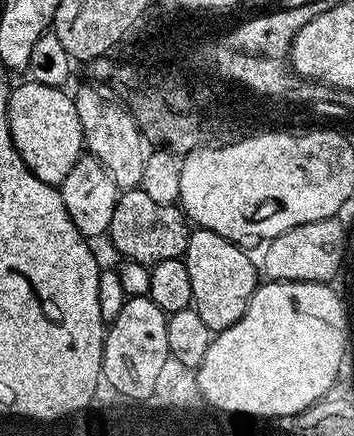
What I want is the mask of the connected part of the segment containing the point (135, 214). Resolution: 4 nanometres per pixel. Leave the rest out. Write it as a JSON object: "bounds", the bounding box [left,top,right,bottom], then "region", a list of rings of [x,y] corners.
{"bounds":[107,187,190,266],"region":[[[135,187],[118,195],[115,214],[111,214],[107,240],[113,243],[114,250],[121,258],[152,266],[167,262],[167,258],[182,259],[187,250],[190,231],[187,217],[177,204],[155,202],[146,192],[141,191],[140,187]]]}

